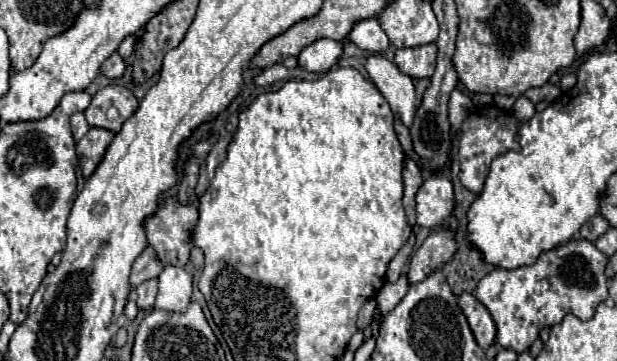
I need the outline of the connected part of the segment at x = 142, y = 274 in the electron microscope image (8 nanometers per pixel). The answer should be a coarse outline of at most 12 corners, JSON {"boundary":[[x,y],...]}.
{"boundary":[[147,247],[131,271],[131,287],[159,277],[163,261]]}

